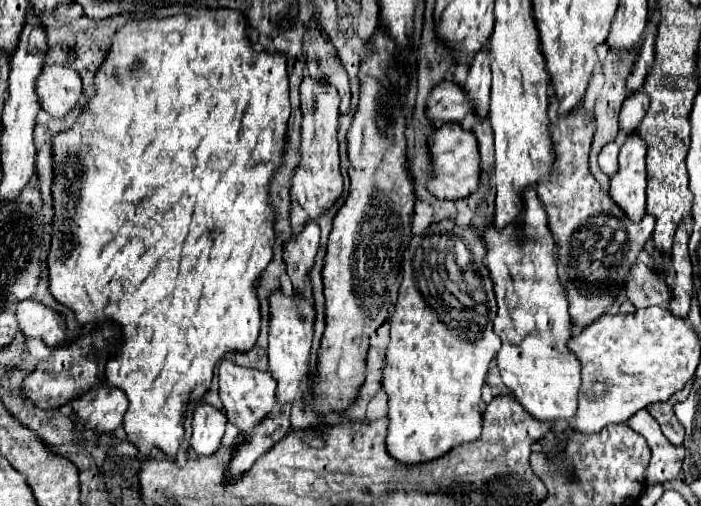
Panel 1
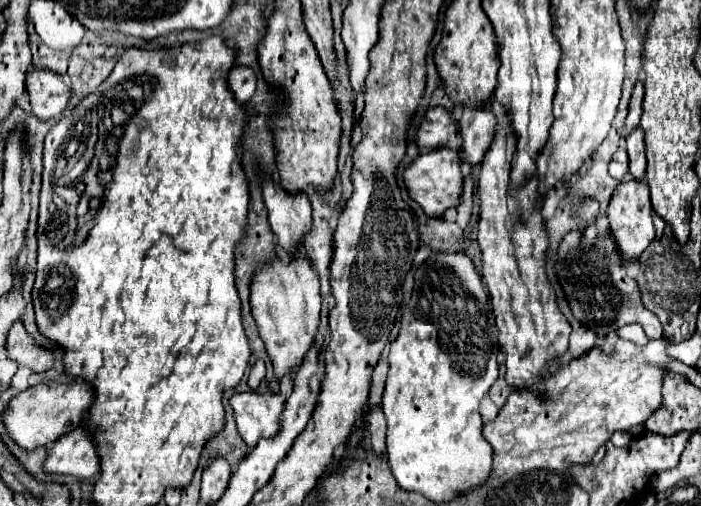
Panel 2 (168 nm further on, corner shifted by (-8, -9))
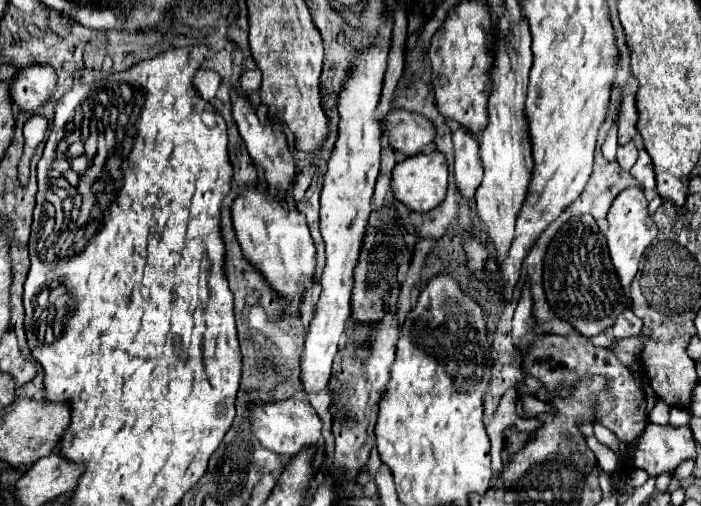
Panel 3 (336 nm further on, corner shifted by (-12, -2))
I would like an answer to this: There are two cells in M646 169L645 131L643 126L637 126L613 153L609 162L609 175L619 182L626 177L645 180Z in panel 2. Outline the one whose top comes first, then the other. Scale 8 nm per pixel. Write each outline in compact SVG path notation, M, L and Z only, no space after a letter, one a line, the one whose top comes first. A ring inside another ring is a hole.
M637 126L624 138L623 144L629 157L628 177L645 180L647 157L645 150L645 131Z
M624 144L619 146L619 149L612 155L612 160L609 162L609 175L613 179L622 182L629 174L629 157Z

